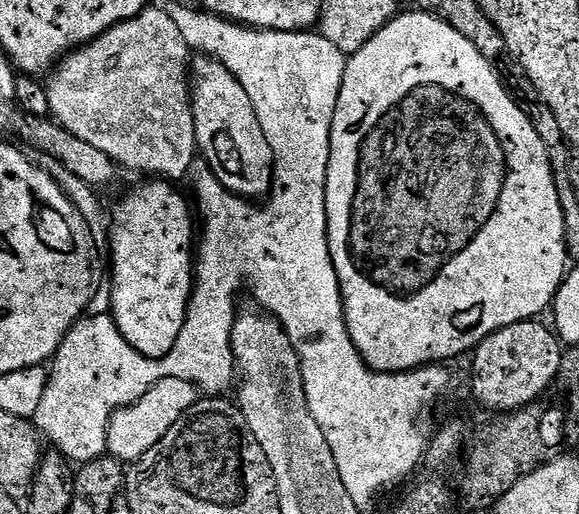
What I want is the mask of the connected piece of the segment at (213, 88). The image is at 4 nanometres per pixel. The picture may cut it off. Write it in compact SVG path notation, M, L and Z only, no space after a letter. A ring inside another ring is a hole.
M200 52L190 62L190 89L199 157L231 194L239 194L240 197L249 200L263 199L272 188L272 149L262 132L262 124L258 124L258 112L254 112L254 104L250 96L246 96L246 88L242 88L242 84L236 79L234 72L226 68L226 64Z

